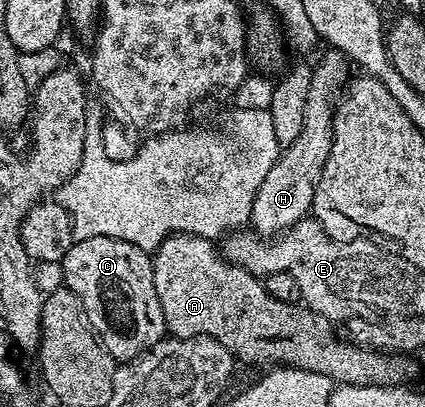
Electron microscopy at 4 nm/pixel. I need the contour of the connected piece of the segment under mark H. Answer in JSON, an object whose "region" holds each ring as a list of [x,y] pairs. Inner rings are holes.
{"region":[[[325,50],[318,64],[312,65],[311,86],[307,90],[307,106],[303,109],[303,131],[295,142],[291,142],[277,157],[275,166],[267,170],[263,186],[255,194],[251,210],[251,228],[262,238],[276,238],[300,220],[310,215],[315,186],[323,172],[327,154],[333,141],[333,113],[335,95],[333,91],[344,89],[351,79],[351,61],[343,53]]]}

